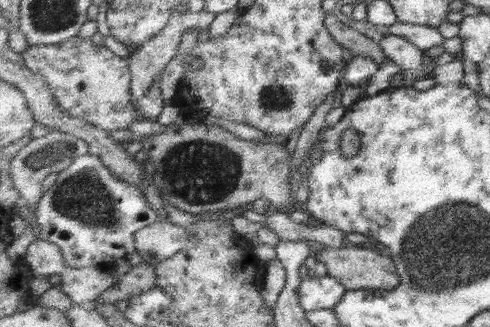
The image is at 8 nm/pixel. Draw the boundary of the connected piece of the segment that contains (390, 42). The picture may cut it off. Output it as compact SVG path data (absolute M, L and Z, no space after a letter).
M385 33L378 43L388 60L391 60L401 70L422 70L424 68L424 50L420 50L408 39Z

